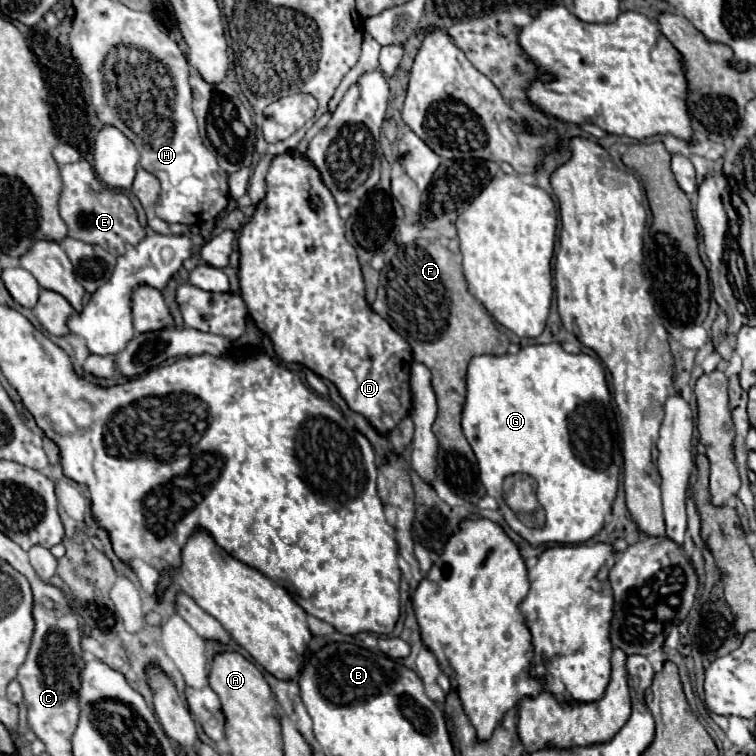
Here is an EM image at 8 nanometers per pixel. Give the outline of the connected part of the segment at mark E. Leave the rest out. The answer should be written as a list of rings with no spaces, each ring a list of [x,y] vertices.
[[[77,160],[59,168],[63,188],[59,196],[59,214],[67,224],[67,236],[105,248],[113,256],[123,256],[129,244],[139,244],[145,238],[145,230],[137,220],[137,212],[131,200],[117,190],[107,188],[95,176],[93,166],[87,160]]]

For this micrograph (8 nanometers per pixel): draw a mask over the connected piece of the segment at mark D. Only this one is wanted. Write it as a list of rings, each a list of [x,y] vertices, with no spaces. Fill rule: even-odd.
[[[293,150],[277,154],[269,166],[265,182],[267,196],[257,204],[253,218],[243,226],[237,242],[241,254],[241,298],[247,304],[249,316],[255,320],[257,328],[273,340],[275,352],[281,360],[303,364],[321,378],[331,380],[349,408],[363,414],[379,434],[387,436],[411,410],[411,348],[367,306],[361,264],[353,246],[345,240],[345,222],[339,216],[333,194],[325,188],[325,182],[321,180],[317,168],[313,168],[311,160]],[[335,336],[343,340],[341,344],[345,348],[335,348]]]

